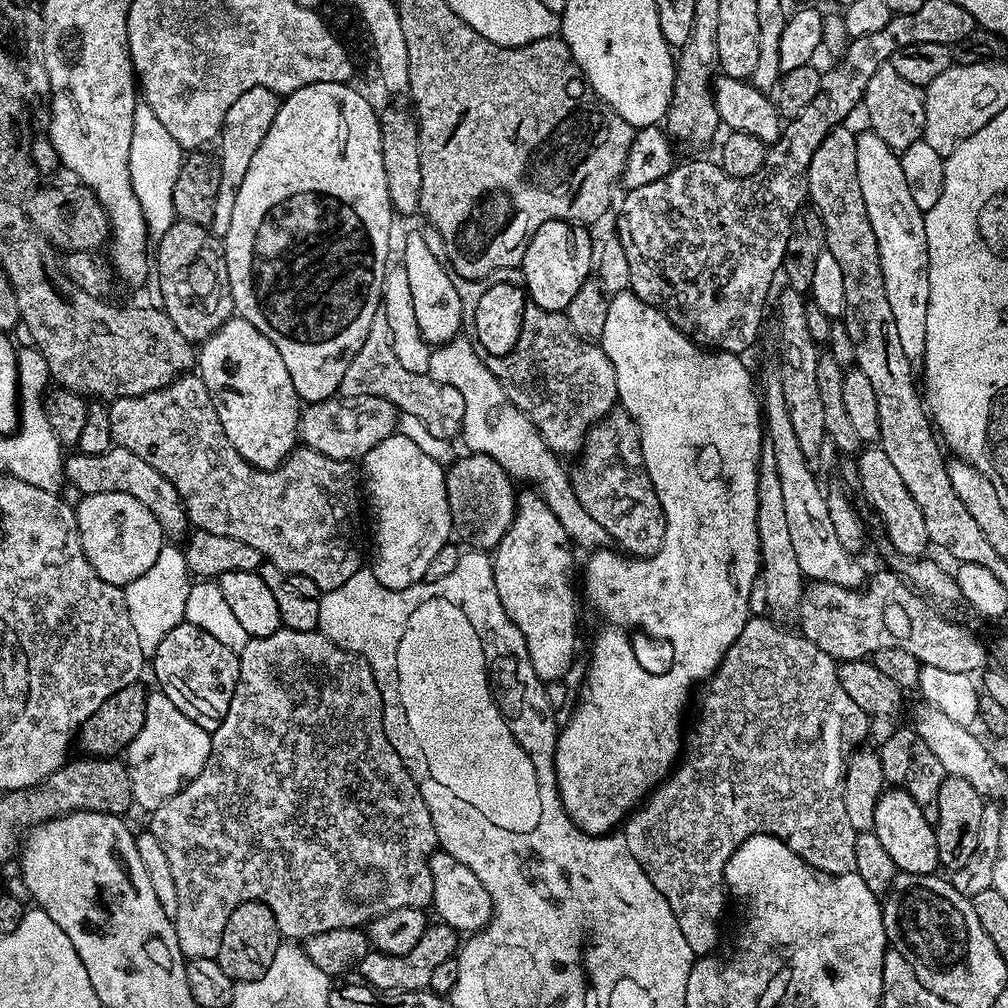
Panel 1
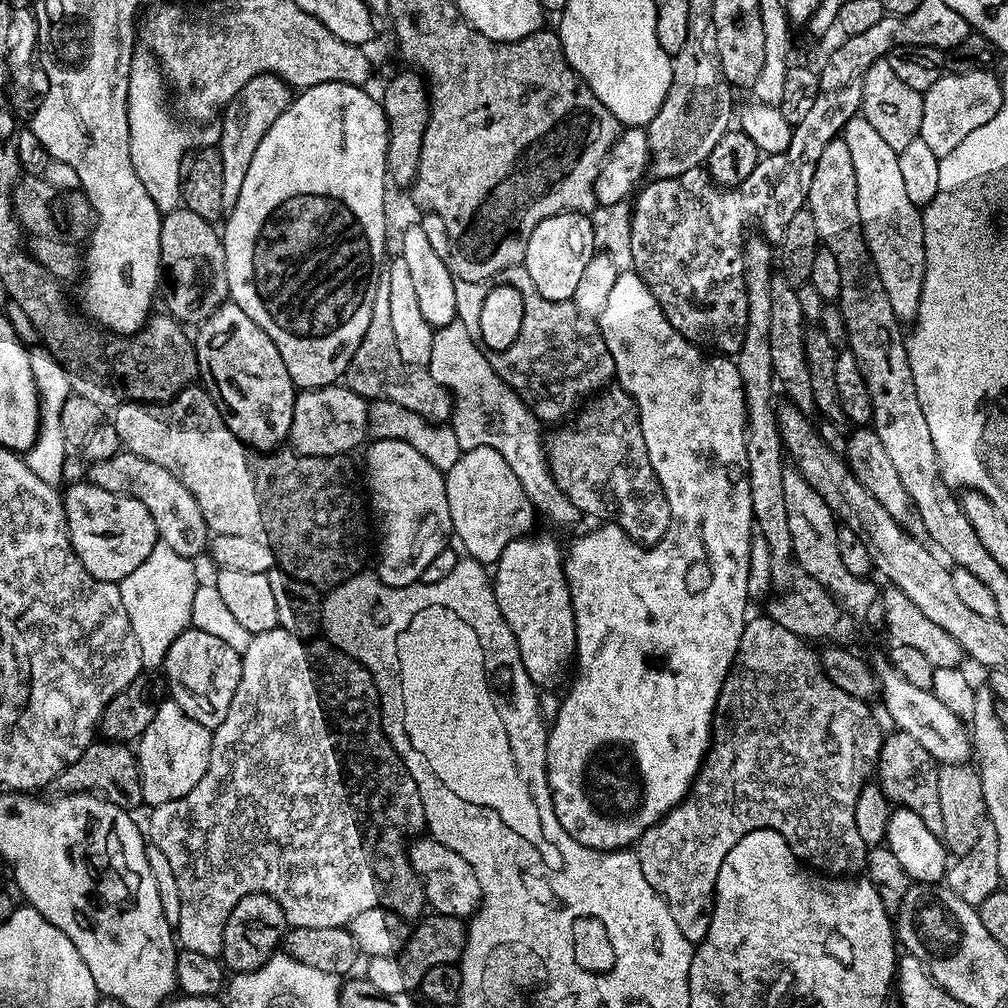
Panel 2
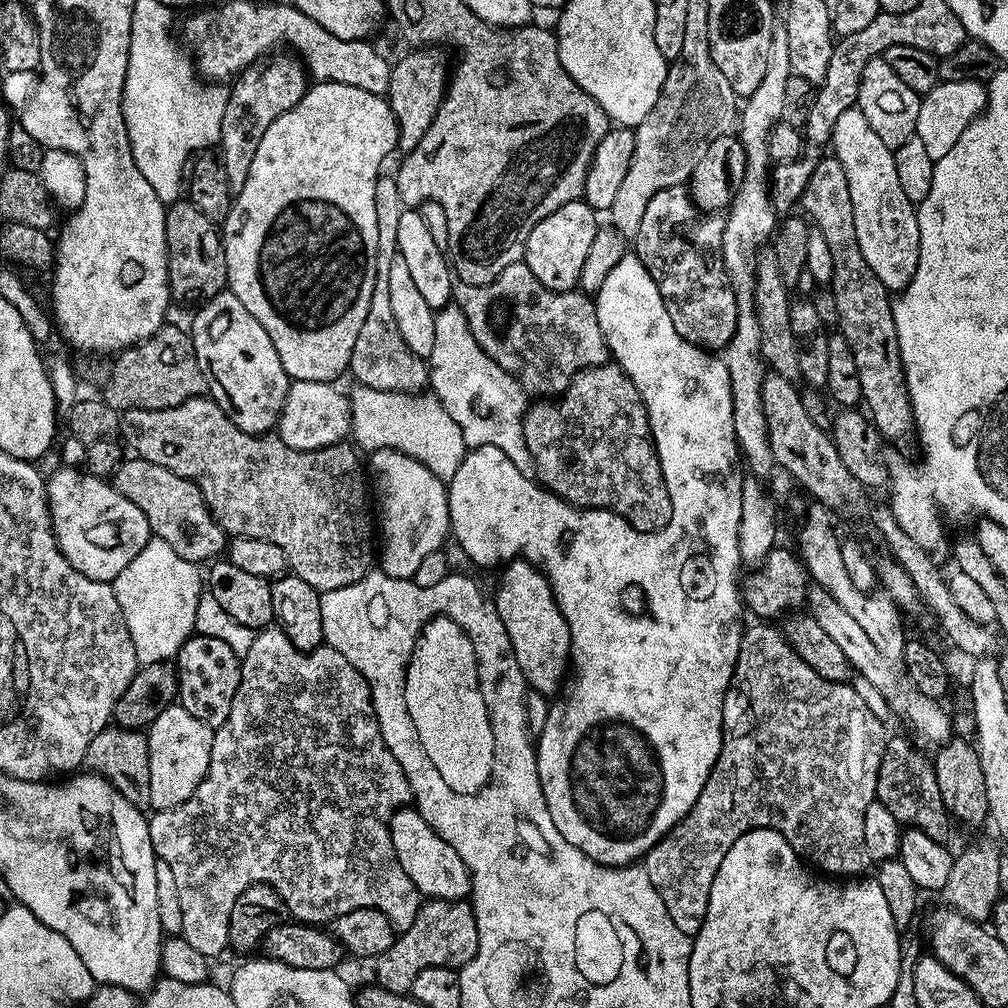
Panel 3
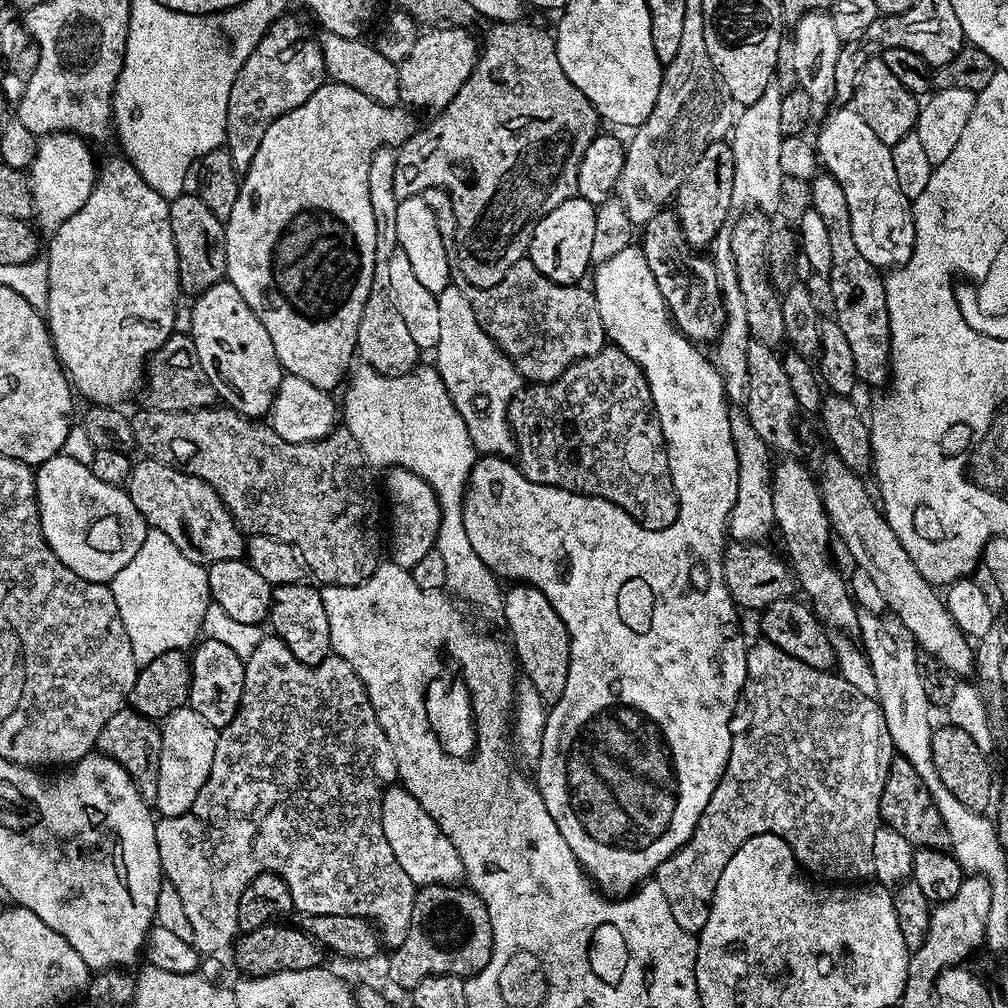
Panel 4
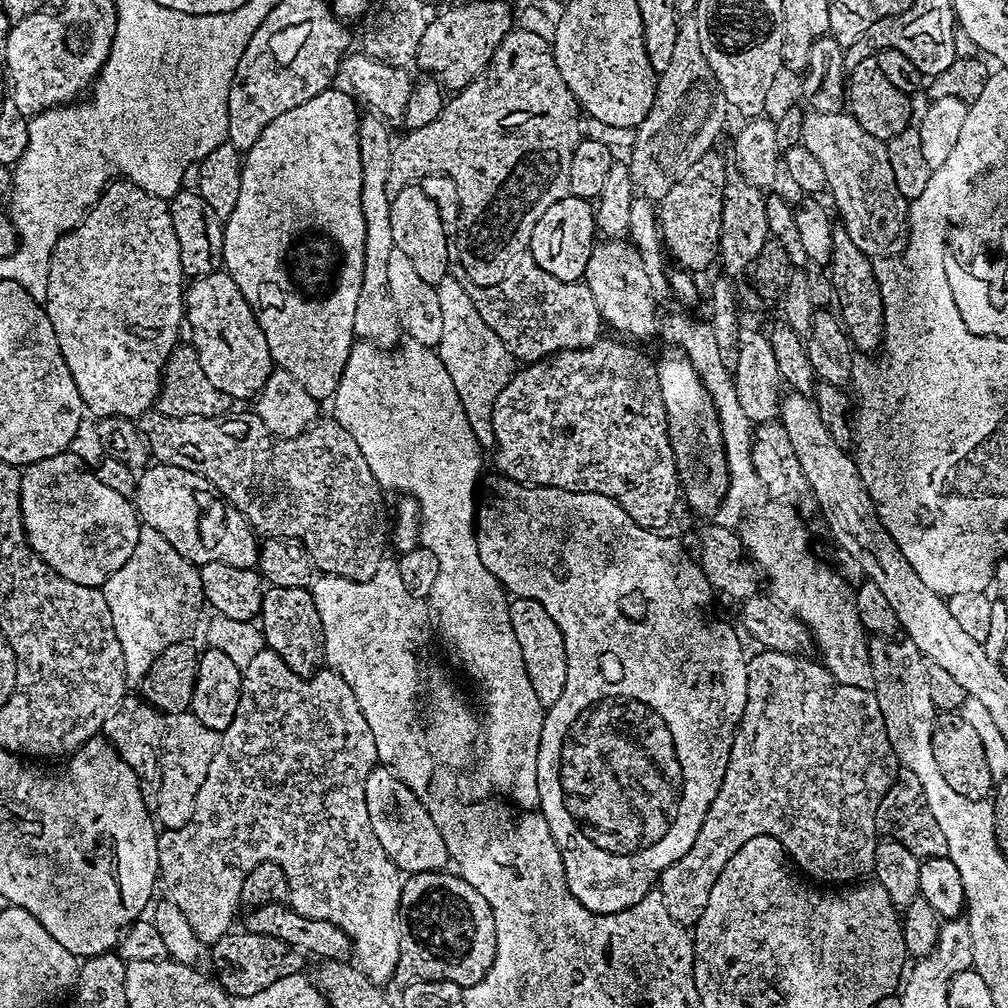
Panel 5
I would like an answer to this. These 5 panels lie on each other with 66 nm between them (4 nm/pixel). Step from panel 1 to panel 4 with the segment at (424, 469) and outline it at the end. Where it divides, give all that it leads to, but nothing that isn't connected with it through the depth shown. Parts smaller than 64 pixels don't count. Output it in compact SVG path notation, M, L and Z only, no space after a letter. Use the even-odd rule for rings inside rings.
M389 468L383 473L383 476L384 488L382 484L382 492L386 497L386 516L387 519L388 516L392 519L392 556L390 556L390 560L393 564L411 570L427 552L433 551L436 547L436 534L438 526L441 524L438 498L434 494L432 487L422 478L418 478L418 474L414 474L410 470Z

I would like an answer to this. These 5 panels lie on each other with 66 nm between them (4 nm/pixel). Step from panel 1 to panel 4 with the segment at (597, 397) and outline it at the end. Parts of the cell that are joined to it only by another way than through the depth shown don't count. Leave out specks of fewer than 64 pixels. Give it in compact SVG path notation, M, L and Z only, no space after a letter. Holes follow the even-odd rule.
M532 280L524 284L524 316L532 316L528 308L536 304L536 324L524 324L524 332L492 332L490 338L504 355L511 358L525 381L533 384L551 384L571 364L598 354L606 346L602 318L598 314L598 302L591 287L580 288L579 283L548 284L548 292L536 288L536 300L532 300Z

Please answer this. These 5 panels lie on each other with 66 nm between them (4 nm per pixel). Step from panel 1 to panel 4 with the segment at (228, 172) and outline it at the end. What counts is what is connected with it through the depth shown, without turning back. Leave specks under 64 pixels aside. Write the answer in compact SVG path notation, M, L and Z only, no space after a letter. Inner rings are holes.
M285 14L274 20L268 28L268 33L254 46L254 50L244 56L244 65L234 78L234 86L230 86L230 102L226 106L226 134L224 144L230 154L230 162L234 162L234 170L238 173L248 171L250 162L254 162L254 154L262 142L262 134L282 114L302 106L310 94L314 94L326 82L324 71L324 55L320 49L320 41L293 14Z

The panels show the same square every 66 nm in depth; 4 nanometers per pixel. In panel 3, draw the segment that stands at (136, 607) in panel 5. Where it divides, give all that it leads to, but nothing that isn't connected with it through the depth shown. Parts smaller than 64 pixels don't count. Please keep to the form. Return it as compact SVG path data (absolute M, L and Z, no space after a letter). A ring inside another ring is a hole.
M149 537L146 546L135 556L130 566L113 580L115 597L122 607L123 617L126 618L127 628L130 630L131 641L134 642L137 663L144 667L173 659L180 652L181 646L189 639L196 627L197 606L204 592L202 574L199 567L176 554L168 542L156 537Z

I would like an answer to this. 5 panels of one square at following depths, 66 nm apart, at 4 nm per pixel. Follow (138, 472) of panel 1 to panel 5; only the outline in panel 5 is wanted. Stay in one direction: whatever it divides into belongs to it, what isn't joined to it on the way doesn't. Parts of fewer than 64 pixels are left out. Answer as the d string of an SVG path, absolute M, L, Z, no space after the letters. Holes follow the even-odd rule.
M153 463L139 473L134 507L141 521L162 534L192 565L206 562L226 562L226 566L243 568L259 565L261 541L256 529L202 474L182 470L182 466Z

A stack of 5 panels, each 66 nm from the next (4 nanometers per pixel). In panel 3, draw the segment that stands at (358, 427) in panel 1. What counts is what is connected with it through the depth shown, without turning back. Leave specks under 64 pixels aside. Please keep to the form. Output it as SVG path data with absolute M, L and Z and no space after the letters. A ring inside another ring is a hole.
M292 380L288 386L286 402L280 411L278 435L286 446L294 450L318 450L331 444L339 444L351 433L352 406L332 382L306 382Z

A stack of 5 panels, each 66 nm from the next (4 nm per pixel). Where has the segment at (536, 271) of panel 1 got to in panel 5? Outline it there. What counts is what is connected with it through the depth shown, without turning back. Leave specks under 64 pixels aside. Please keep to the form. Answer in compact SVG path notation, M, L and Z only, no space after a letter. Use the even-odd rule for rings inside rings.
M569 194L566 198L554 202L554 206L550 206L550 210L546 210L542 218L538 218L528 246L534 262L538 262L538 266L542 266L546 274L554 274L554 278L562 282L580 282L584 280L584 271L597 240L593 205Z

